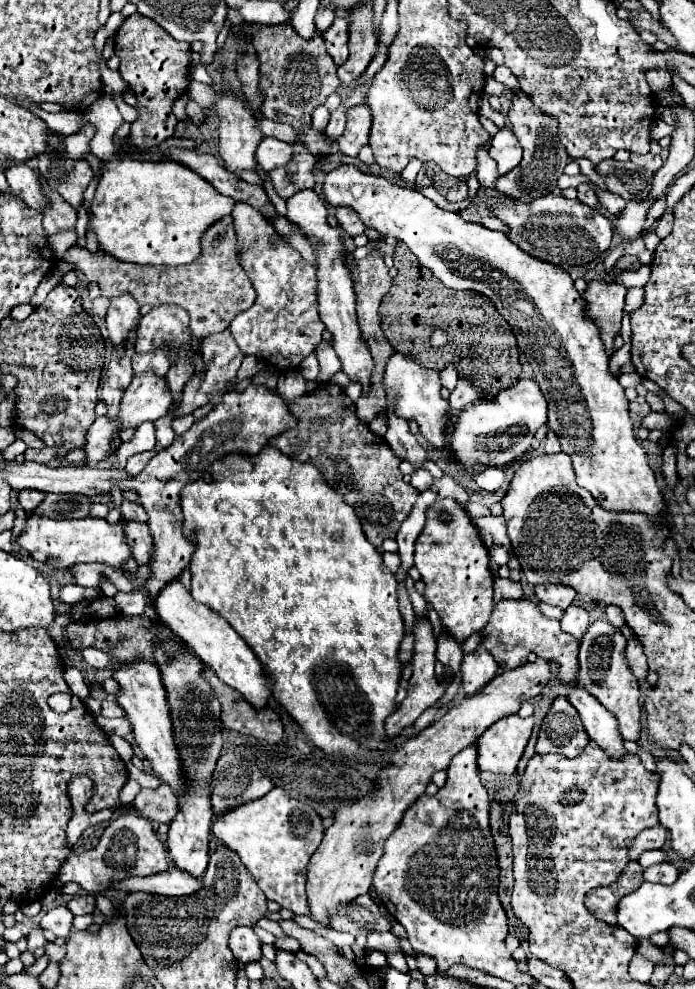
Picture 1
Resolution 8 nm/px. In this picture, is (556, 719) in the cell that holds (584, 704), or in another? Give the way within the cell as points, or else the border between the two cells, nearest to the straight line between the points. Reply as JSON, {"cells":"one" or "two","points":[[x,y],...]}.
{"cells":"two","points":[[567,697],[568,701],[571,703],[571,706],[574,709],[576,709],[577,714],[580,716],[584,729],[588,732],[589,738],[591,740]]}

